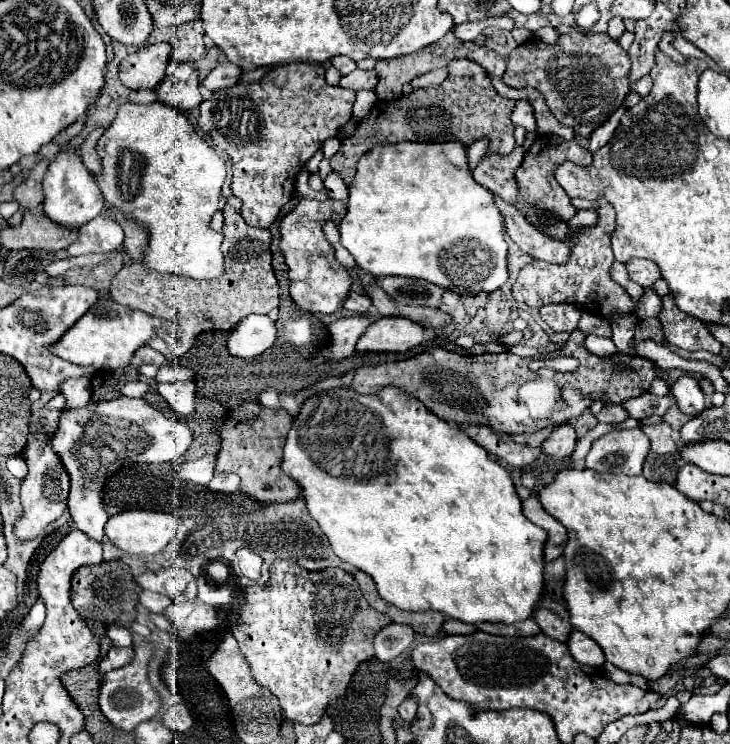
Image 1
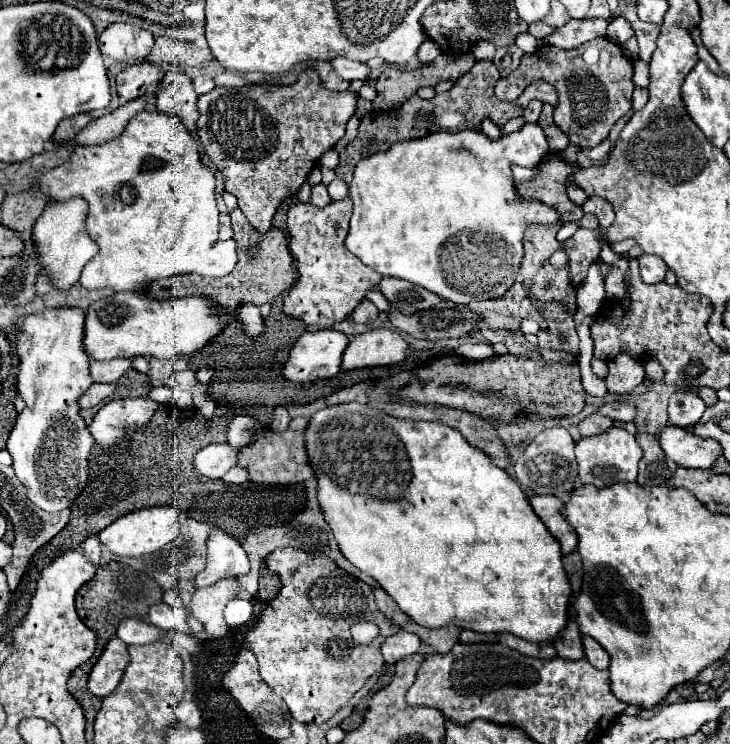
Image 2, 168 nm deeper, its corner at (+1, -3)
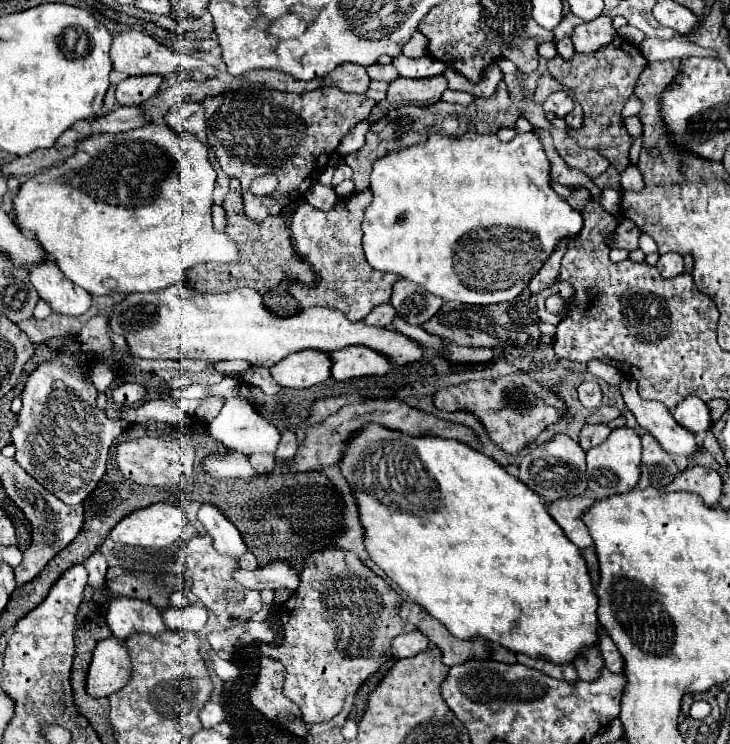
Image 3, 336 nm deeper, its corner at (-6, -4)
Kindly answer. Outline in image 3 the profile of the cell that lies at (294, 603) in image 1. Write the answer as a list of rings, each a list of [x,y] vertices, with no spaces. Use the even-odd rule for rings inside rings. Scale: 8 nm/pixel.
[[[324,549],[314,551],[304,559],[304,569],[300,573],[300,585],[296,593],[280,607],[282,641],[278,645],[258,643],[260,651],[284,665],[284,695],[294,701],[306,725],[326,723],[334,719],[344,705],[344,699],[360,689],[360,685],[376,673],[390,657],[390,641],[406,631],[416,631],[414,625],[400,619],[396,607],[400,595],[390,589],[390,585],[360,563],[356,555],[344,549]]]

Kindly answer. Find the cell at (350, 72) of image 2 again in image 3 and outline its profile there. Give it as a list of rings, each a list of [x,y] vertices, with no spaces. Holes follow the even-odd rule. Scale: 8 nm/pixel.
[[[374,63],[370,67],[366,67],[370,79],[376,79],[376,81],[394,81],[398,77],[398,71],[392,67],[392,65],[380,65],[380,63]]]

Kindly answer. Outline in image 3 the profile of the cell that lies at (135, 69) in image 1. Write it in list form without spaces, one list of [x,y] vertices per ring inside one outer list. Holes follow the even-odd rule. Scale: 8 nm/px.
[[[140,75],[140,77],[126,77],[116,87],[116,101],[120,105],[138,105],[152,95],[158,93],[164,77],[162,75]]]

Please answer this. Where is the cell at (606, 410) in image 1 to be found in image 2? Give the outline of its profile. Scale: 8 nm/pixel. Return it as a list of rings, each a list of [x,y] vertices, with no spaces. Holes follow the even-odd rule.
[[[591,414],[579,422],[579,434],[581,436],[593,436],[599,432],[607,432],[613,426],[613,420],[601,414]]]

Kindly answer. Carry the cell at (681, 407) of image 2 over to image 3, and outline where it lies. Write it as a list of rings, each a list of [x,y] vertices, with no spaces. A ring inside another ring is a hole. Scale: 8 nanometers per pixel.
[[[688,397],[682,399],[674,409],[674,419],[688,431],[702,433],[710,427],[710,409],[702,399]]]

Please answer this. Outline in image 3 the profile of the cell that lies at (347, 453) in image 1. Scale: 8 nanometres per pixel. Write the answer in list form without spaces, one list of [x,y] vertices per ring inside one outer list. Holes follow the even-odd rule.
[[[368,423],[360,431],[352,435],[346,443],[346,451],[340,459],[340,471],[344,479],[350,483],[352,493],[356,497],[358,505],[358,517],[364,527],[364,545],[370,555],[370,559],[390,577],[414,603],[418,603],[426,613],[430,613],[434,619],[438,619],[448,631],[458,639],[474,639],[482,637],[488,641],[496,641],[502,647],[510,651],[524,651],[526,655],[540,655],[542,659],[552,659],[552,663],[570,663],[574,661],[576,653],[584,647],[590,647],[596,643],[596,607],[598,597],[592,591],[592,583],[586,571],[586,563],[580,555],[580,549],[566,539],[560,525],[548,515],[542,499],[524,487],[520,479],[508,475],[494,459],[488,455],[472,449],[466,443],[460,443],[456,439],[442,439],[436,435],[406,435],[396,429],[388,429],[378,423]]]

